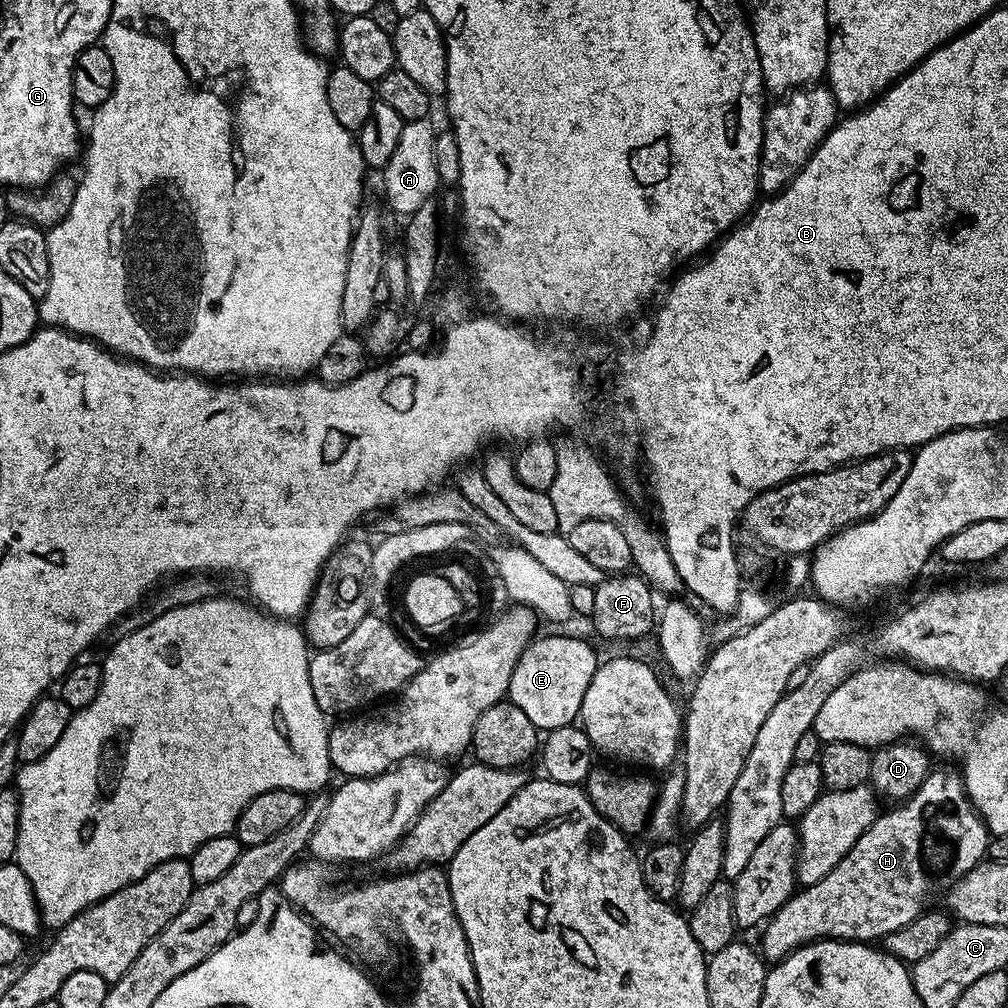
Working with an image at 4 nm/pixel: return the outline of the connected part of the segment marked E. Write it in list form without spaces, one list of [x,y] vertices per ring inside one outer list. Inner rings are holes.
[[[544,636],[533,639],[512,671],[507,699],[538,730],[567,728],[579,717],[582,698],[598,667],[596,652],[576,636]],[[541,639],[541,640],[540,640]]]

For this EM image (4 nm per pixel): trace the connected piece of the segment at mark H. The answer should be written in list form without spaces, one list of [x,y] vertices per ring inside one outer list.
[[[940,768],[929,771],[926,779],[922,782],[922,786],[914,795],[909,796],[907,800],[897,803],[888,813],[877,815],[872,821],[872,825],[862,834],[862,838],[858,838],[858,842],[854,842],[854,846],[850,850],[850,854],[846,854],[846,858],[842,858],[842,862],[838,862],[838,866],[834,866],[834,870],[830,870],[830,874],[826,874],[826,878],[822,878],[818,882],[801,887],[793,892],[792,896],[780,907],[778,911],[763,925],[764,937],[758,943],[759,951],[762,953],[765,961],[779,962],[785,960],[791,952],[797,948],[803,948],[806,944],[811,944],[817,940],[854,940],[857,942],[880,942],[886,934],[894,934],[894,930],[901,929],[908,922],[914,922],[914,918],[918,918],[920,913],[929,907],[928,904],[936,895],[947,893],[948,889],[955,886],[964,875],[970,870],[974,870],[974,866],[978,866],[985,857],[988,856],[988,845],[990,843],[990,833],[986,825],[984,825],[984,817],[977,812],[976,807],[972,805],[968,798],[968,792],[964,788],[964,777],[959,771],[956,772],[952,768]]]

